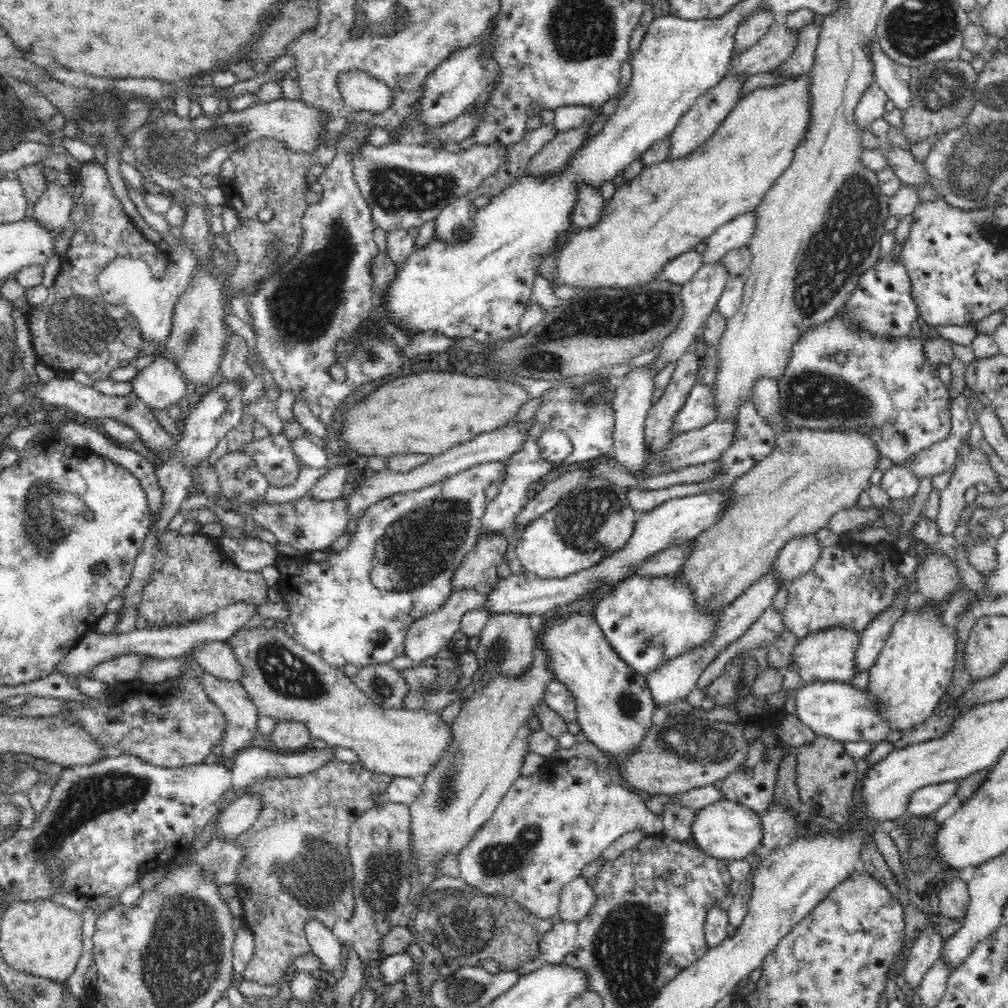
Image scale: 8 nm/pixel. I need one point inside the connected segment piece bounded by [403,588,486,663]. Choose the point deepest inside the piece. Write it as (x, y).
(428, 635)

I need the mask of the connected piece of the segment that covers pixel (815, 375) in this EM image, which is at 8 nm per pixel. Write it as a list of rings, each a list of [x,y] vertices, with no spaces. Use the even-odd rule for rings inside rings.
[[[839,313],[836,317],[804,332],[792,346],[790,360],[779,378],[780,415],[789,428],[860,429],[872,437],[880,456],[890,458],[896,465],[904,465],[925,448],[944,440],[951,431],[951,400],[948,389],[938,377],[938,371],[928,362],[919,335],[900,338],[876,336],[851,324],[852,316]],[[846,352],[844,363],[838,364],[834,354]]]

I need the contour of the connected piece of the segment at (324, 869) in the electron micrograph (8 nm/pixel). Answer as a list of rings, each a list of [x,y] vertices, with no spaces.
[[[334,759],[307,775],[264,779],[246,787],[245,794],[261,798],[261,811],[256,822],[235,838],[235,844],[243,848],[244,855],[238,865],[235,882],[237,897],[243,908],[241,918],[255,936],[252,960],[242,973],[245,980],[264,986],[280,983],[287,974],[290,962],[311,951],[305,933],[308,920],[315,918],[330,930],[338,920],[350,920],[355,910],[354,873],[348,852],[350,828],[362,812],[378,806],[378,794],[385,794],[392,780],[393,776],[367,770],[360,761],[346,764]]]

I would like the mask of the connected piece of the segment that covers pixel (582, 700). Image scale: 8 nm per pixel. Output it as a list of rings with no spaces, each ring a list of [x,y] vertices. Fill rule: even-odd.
[[[577,613],[551,621],[542,633],[538,633],[538,636],[546,647],[550,659],[548,667],[554,671],[554,678],[564,683],[572,693],[577,706],[577,721],[587,740],[614,762],[626,759],[642,744],[646,732],[653,725],[652,716],[657,706],[646,682],[647,675],[636,672],[619,657],[598,627],[595,614],[578,615]]]

